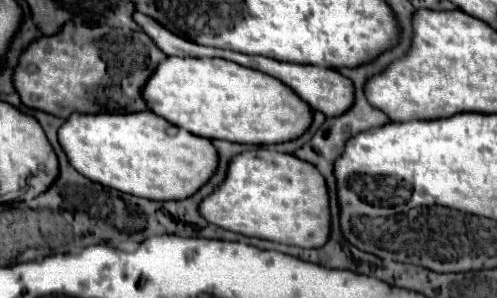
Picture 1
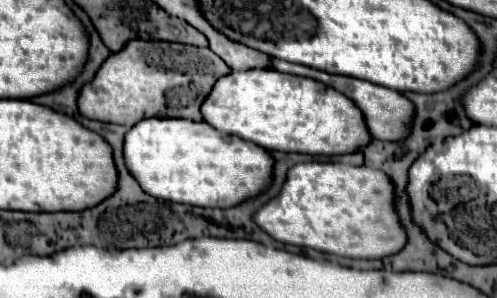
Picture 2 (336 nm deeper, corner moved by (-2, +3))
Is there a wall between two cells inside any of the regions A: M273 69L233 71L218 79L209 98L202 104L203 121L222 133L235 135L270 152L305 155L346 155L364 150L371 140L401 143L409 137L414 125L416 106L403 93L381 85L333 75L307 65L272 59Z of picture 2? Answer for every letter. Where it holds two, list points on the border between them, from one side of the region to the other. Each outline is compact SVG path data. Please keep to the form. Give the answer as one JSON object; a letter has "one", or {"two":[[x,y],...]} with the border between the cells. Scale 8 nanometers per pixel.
{"A":{"two":[[272,69],[320,80],[345,94],[361,110],[367,129],[373,138]]}}

